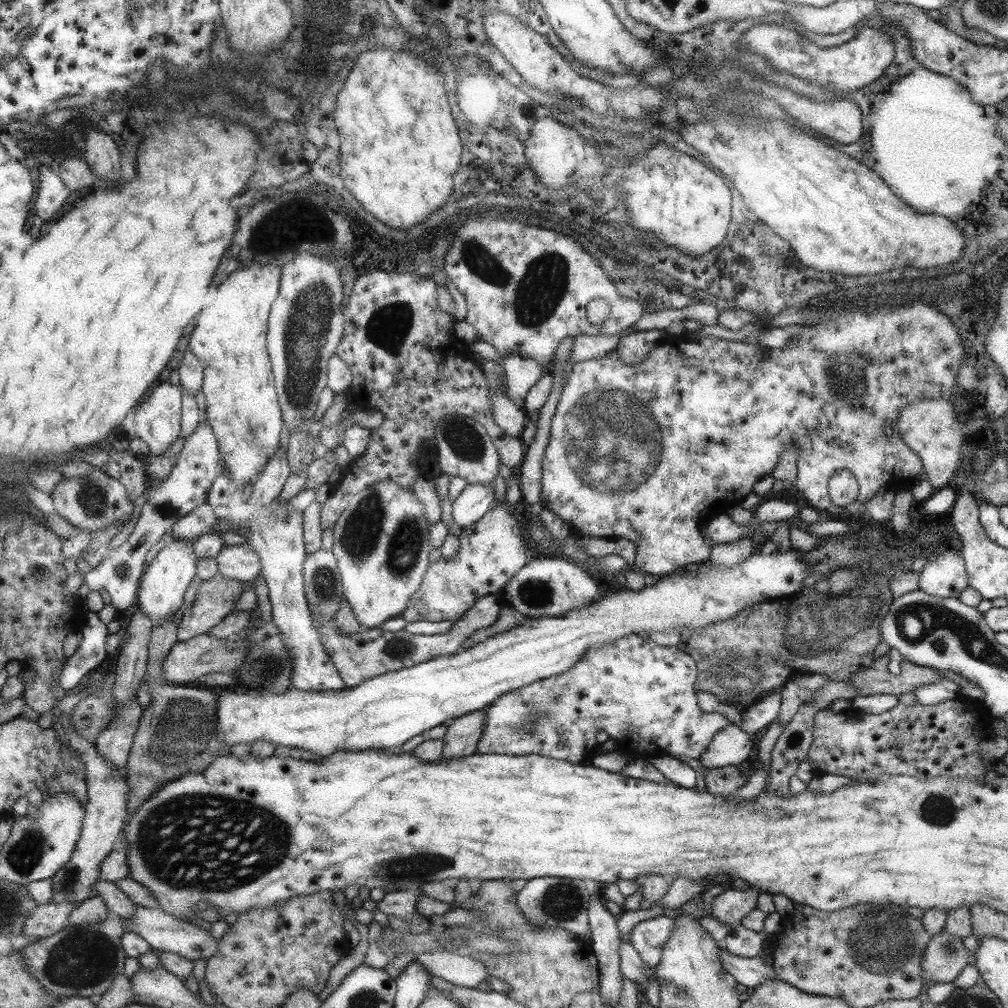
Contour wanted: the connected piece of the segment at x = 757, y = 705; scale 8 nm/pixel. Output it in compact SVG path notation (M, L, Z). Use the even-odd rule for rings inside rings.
M771 692L756 700L743 712L739 728L749 734L766 730L778 717L780 704L780 692Z

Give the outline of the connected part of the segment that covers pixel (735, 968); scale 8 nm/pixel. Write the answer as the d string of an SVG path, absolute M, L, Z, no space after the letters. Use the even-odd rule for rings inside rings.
M720 944L721 956L724 968L740 984L747 988L756 988L767 980L775 980L777 974L775 969L760 957L740 958L724 950Z

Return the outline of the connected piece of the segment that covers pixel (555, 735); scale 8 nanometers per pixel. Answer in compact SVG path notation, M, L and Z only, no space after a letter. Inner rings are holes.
M638 634L623 636L610 644L591 648L583 660L569 672L538 680L530 686L507 692L496 699L487 712L487 726L479 742L478 754L505 754L510 756L540 755L582 764L597 754L598 732L606 732L610 739L631 739L636 744L633 757L645 758L670 755L690 756L701 760L701 754L713 738L731 722L720 713L704 712L697 703L694 687L698 678L698 662L677 646L658 646Z

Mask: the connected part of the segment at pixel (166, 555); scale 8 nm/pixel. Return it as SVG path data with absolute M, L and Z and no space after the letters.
M174 539L174 542L160 550L154 562L146 567L136 602L139 608L152 619L154 625L172 619L172 614L182 606L182 602L187 602L184 594L188 584L197 578L196 566L198 566L198 558L194 554L193 544L184 544L182 539Z

